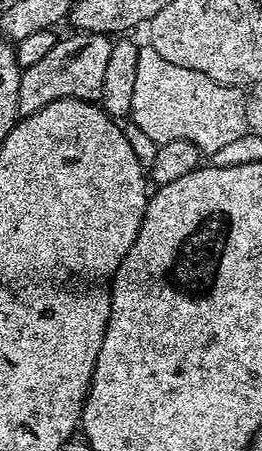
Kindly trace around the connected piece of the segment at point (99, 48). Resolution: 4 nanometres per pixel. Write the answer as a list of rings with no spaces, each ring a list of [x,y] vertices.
[[[72,32],[69,38],[61,37],[35,64],[23,67],[18,84],[18,108],[27,116],[54,104],[54,100],[77,98],[83,102],[96,102],[102,96],[102,79],[110,60],[113,39],[107,34]]]

